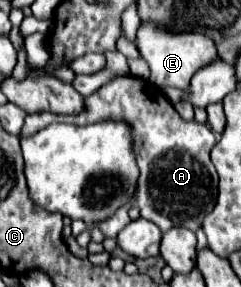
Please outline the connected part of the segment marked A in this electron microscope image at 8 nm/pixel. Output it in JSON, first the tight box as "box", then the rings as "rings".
{"box":[19,75,219,231],"rings":[[[133,75],[117,77],[111,85],[105,85],[87,97],[83,113],[75,117],[59,117],[55,113],[35,113],[35,117],[27,115],[19,137],[31,137],[51,123],[91,125],[101,121],[125,121],[133,131],[133,153],[139,165],[135,201],[141,217],[155,221],[161,231],[169,231],[173,227],[197,231],[205,215],[209,215],[217,203],[219,175],[209,159],[215,135],[207,125],[185,121],[165,93],[149,81]]]}

